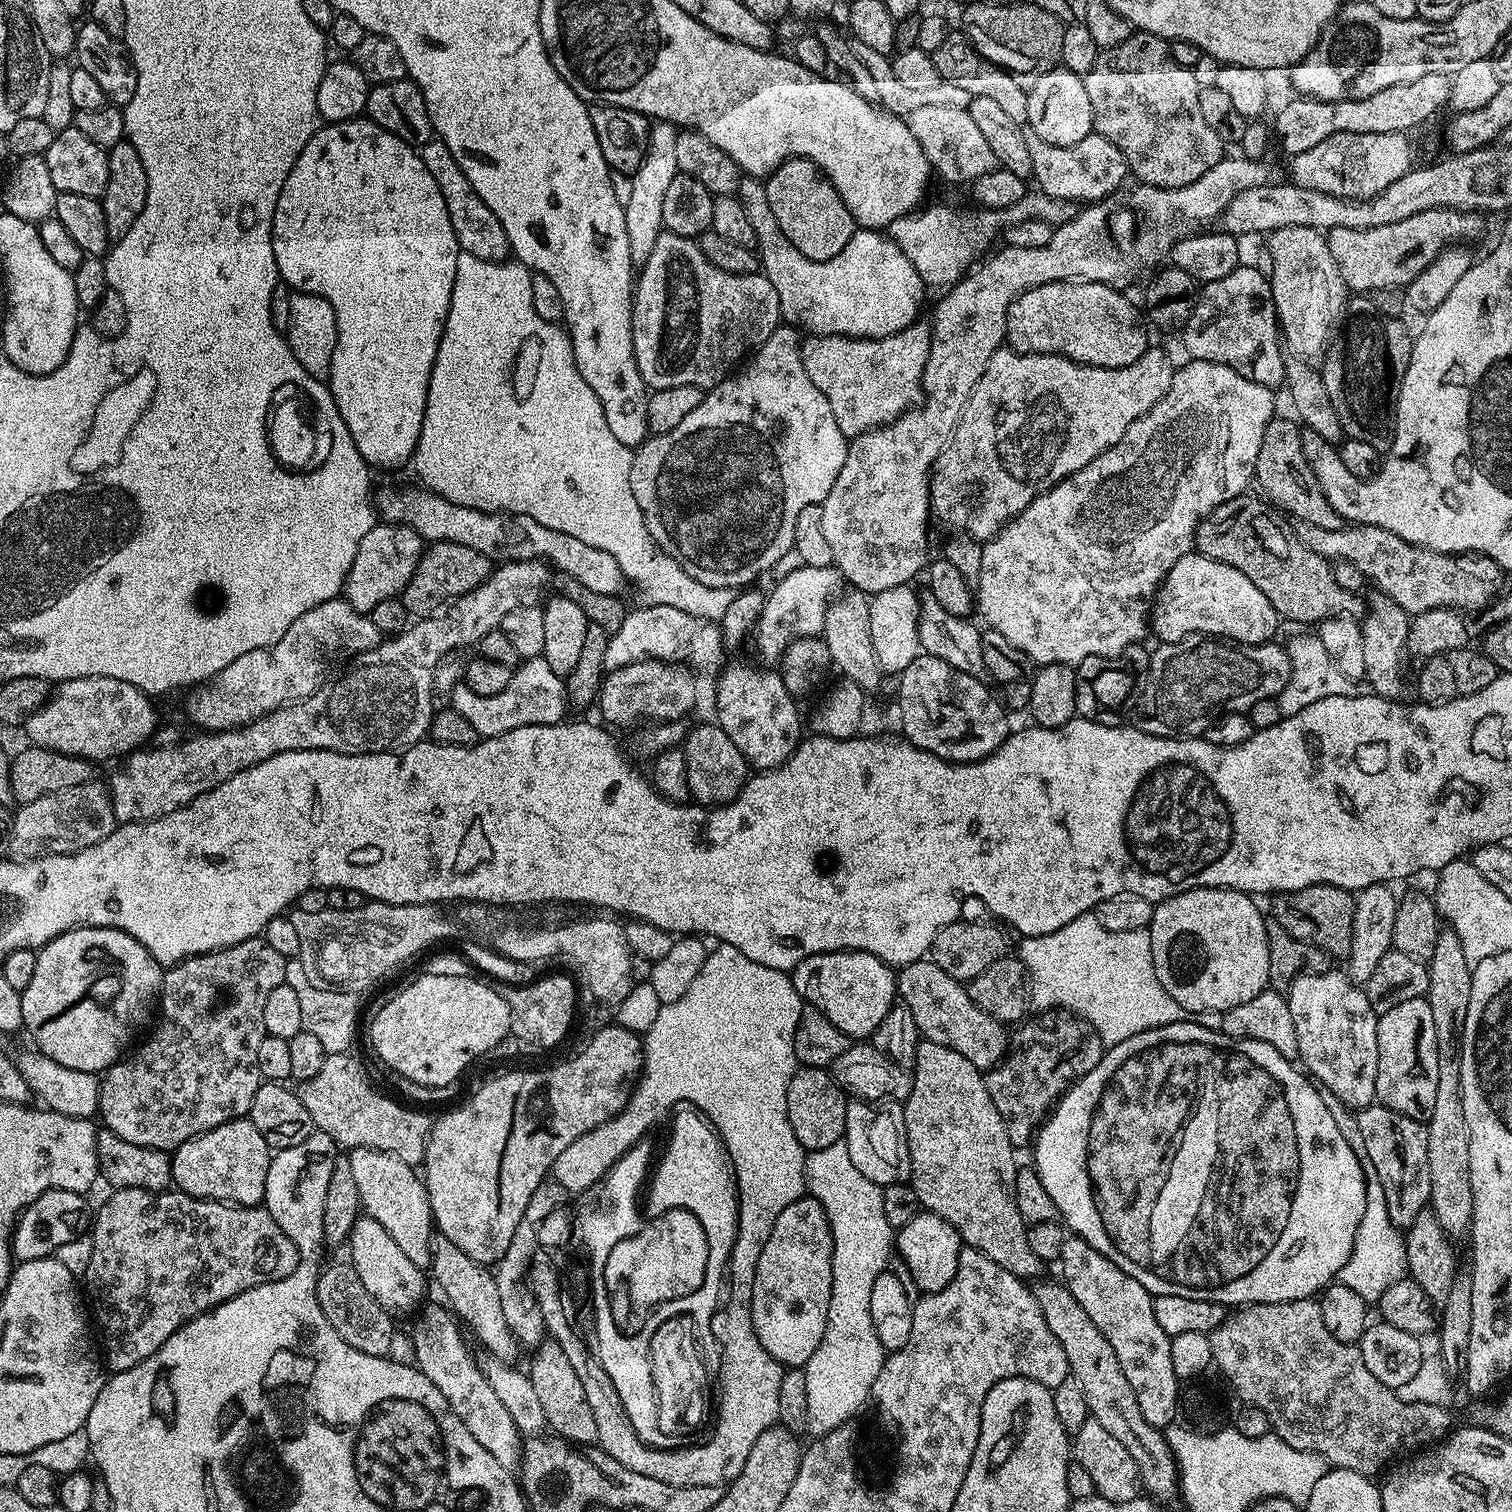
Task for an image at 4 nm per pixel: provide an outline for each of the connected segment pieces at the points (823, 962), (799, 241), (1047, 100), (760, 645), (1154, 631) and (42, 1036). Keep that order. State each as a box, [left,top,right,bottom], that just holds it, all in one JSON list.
[[794,952,897,1042],[764,157,858,264],[1027,66,1093,146],[754,566,842,661],[1150,550,1282,644],[20,926,162,1073]]

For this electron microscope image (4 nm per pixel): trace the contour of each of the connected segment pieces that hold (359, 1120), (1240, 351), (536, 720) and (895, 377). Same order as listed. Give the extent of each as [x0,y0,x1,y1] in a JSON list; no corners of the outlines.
[[298,1052,433,1166],[1182,267,1285,390],[450,658,569,738],[800,322,931,438]]

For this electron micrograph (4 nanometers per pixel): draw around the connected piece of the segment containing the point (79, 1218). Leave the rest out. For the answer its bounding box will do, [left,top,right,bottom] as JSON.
[12,1188,90,1261]

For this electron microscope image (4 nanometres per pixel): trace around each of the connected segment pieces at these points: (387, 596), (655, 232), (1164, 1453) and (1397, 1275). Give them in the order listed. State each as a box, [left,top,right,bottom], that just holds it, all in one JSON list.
[[343,522,425,614],[626,122,680,266],[1035,1279,1180,1502],[1320,1089,1408,1304]]

